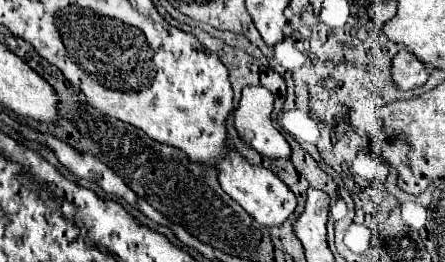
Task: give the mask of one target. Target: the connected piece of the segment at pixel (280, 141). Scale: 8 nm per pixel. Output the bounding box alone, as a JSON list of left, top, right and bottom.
[234,86,290,160]

